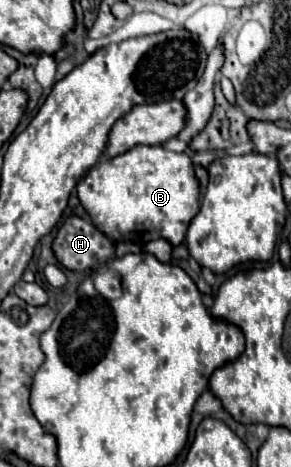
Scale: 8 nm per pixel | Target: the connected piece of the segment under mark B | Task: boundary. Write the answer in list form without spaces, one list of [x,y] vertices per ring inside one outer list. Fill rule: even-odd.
[[[137,145],[113,159],[101,157],[99,163],[93,169],[89,169],[87,175],[77,183],[77,195],[83,209],[95,223],[95,227],[111,243],[131,241],[137,245],[145,245],[153,239],[167,239],[169,245],[173,247],[183,243],[191,219],[199,213],[199,197],[201,197],[199,181],[195,177],[191,157],[187,153],[169,151],[161,145],[153,145],[153,147]]]

